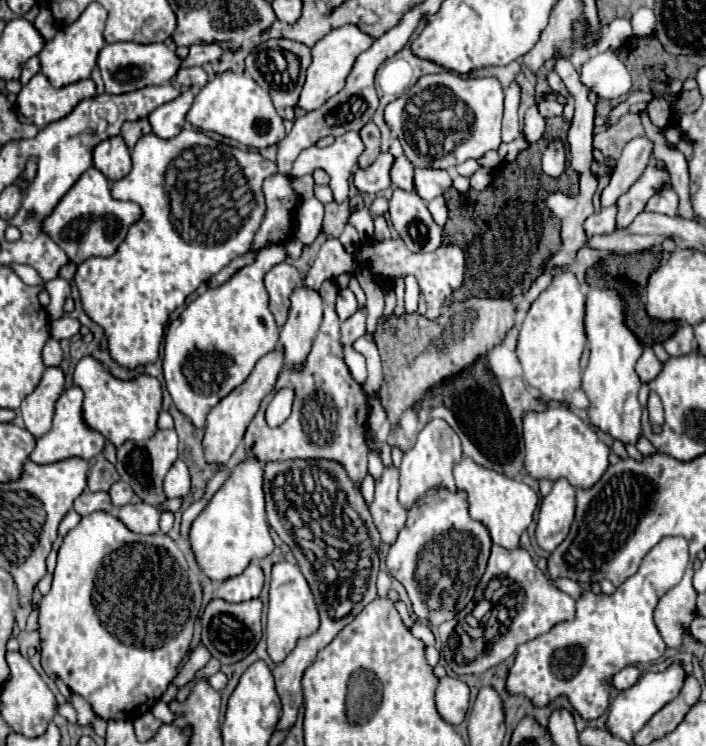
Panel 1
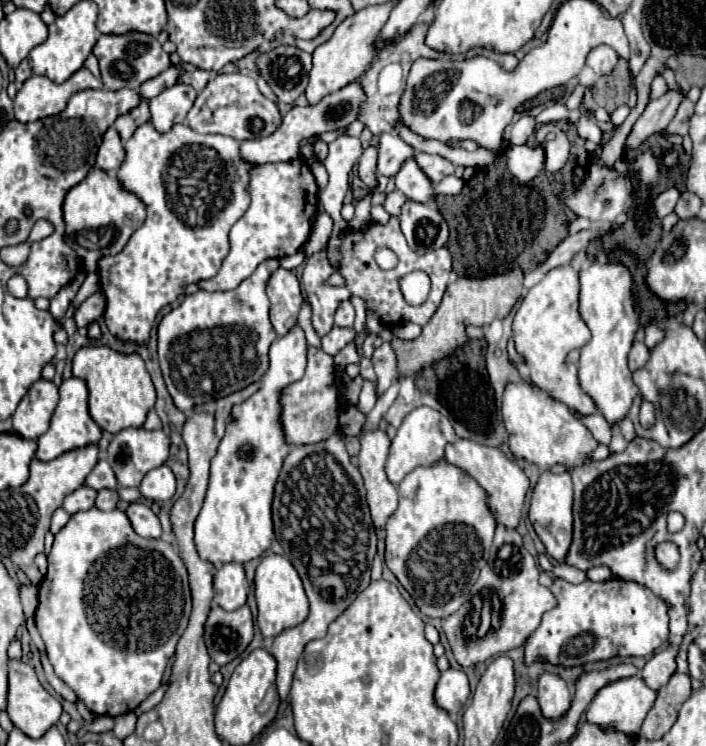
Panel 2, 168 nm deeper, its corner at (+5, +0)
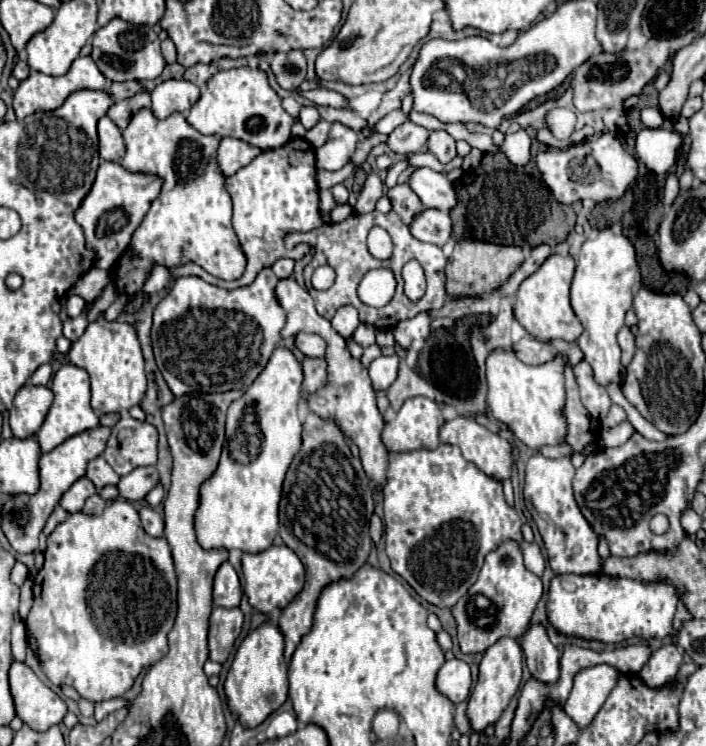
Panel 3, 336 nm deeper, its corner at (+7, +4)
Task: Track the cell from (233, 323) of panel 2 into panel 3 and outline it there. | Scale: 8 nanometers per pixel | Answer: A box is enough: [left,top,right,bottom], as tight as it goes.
[153,269,285,397]

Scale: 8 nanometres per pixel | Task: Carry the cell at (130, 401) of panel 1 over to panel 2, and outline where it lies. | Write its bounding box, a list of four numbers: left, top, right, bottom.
[73,347,155,435]

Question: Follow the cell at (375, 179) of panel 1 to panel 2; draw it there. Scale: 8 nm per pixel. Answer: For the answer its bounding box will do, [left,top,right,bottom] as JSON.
[377,133,413,177]

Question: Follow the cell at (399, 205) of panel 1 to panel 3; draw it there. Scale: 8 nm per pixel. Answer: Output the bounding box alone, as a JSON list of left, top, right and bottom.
[409,209,451,247]

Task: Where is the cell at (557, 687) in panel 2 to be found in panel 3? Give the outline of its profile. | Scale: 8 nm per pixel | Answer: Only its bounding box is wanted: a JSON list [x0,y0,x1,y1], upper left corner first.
[521,623,559,683]

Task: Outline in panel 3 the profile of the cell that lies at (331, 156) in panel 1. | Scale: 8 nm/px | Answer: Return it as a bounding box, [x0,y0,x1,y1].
[315,123,359,171]

